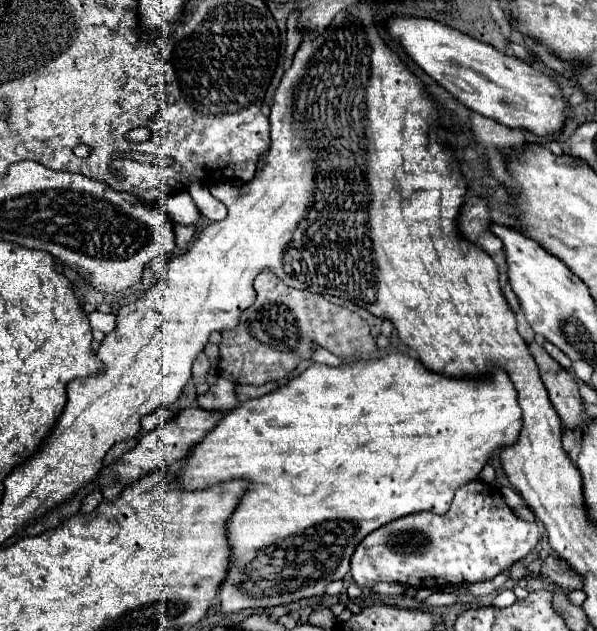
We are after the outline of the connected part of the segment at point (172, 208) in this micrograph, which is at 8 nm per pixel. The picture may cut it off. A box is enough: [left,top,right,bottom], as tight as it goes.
[166,192,204,228]

